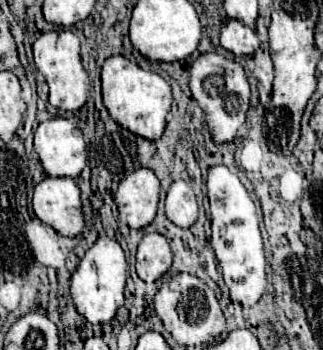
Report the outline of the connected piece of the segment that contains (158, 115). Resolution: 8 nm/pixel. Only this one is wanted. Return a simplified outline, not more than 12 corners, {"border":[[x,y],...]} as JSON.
{"border":[[122,55],[102,65],[110,117],[156,141],[170,85]]}

